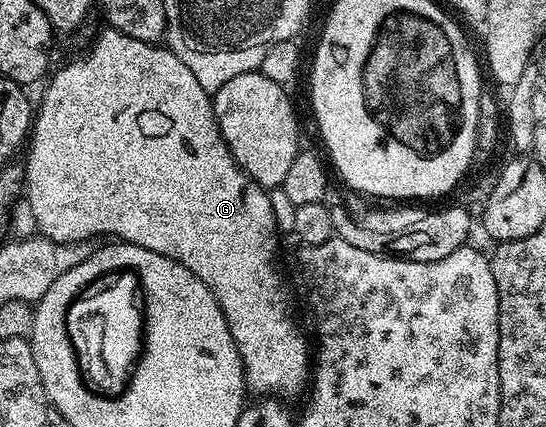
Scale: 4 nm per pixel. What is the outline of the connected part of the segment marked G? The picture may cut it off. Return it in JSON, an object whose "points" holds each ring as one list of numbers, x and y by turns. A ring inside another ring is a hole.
{"points":[[110,27,105,31,106,33,98,35,97,42,90,47,86,57,63,66,57,74,54,72,48,78,49,86,41,97,41,105,39,101,36,106,31,136,27,141,29,158,23,161,23,193,29,199,32,213,35,214,37,233,60,245,68,245,70,241,93,241,97,237,113,238,121,243,141,245,147,251,155,251,164,260,174,261,180,268,189,269,191,275,198,277,202,285,209,288,209,293,215,295,227,319,227,332,235,339,236,349,245,368,244,388,248,392,250,389,257,393,253,395,268,395,273,399,290,399,304,389,306,392,311,381,311,345,310,342,309,345,305,342,305,337,289,310,289,297,285,294,281,273,277,270,277,217,273,214,273,201,269,198,272,196,235,163,225,140,221,138,212,96,203,87,199,87,199,79,191,75,191,67,187,67,183,59,160,44,141,42]]}

